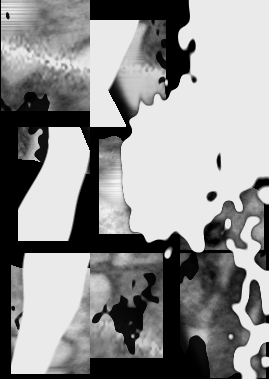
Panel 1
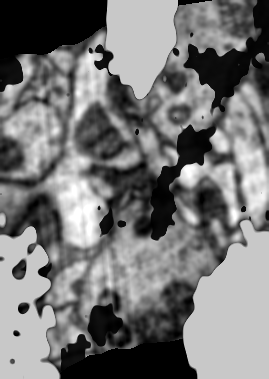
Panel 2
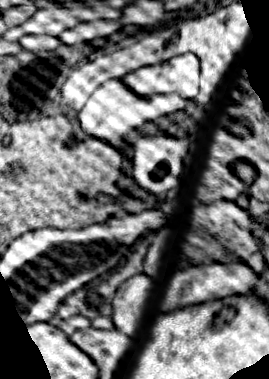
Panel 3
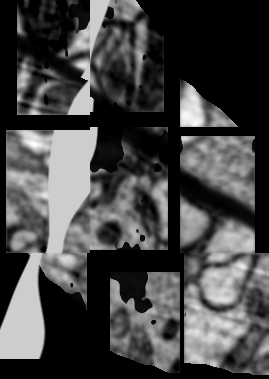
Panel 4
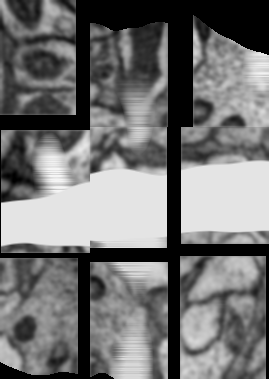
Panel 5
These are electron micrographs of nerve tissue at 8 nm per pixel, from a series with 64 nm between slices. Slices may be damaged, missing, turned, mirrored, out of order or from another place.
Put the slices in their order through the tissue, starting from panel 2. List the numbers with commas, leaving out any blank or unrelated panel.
2, 1, 3, 4, 5

